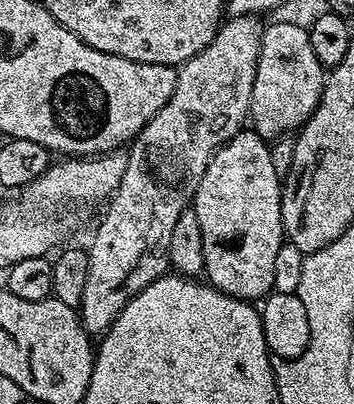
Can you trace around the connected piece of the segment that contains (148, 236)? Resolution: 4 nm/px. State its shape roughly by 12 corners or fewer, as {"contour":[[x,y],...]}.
{"contour":[[230,16],[128,146],[79,316],[108,333],[246,124],[265,25]]}

